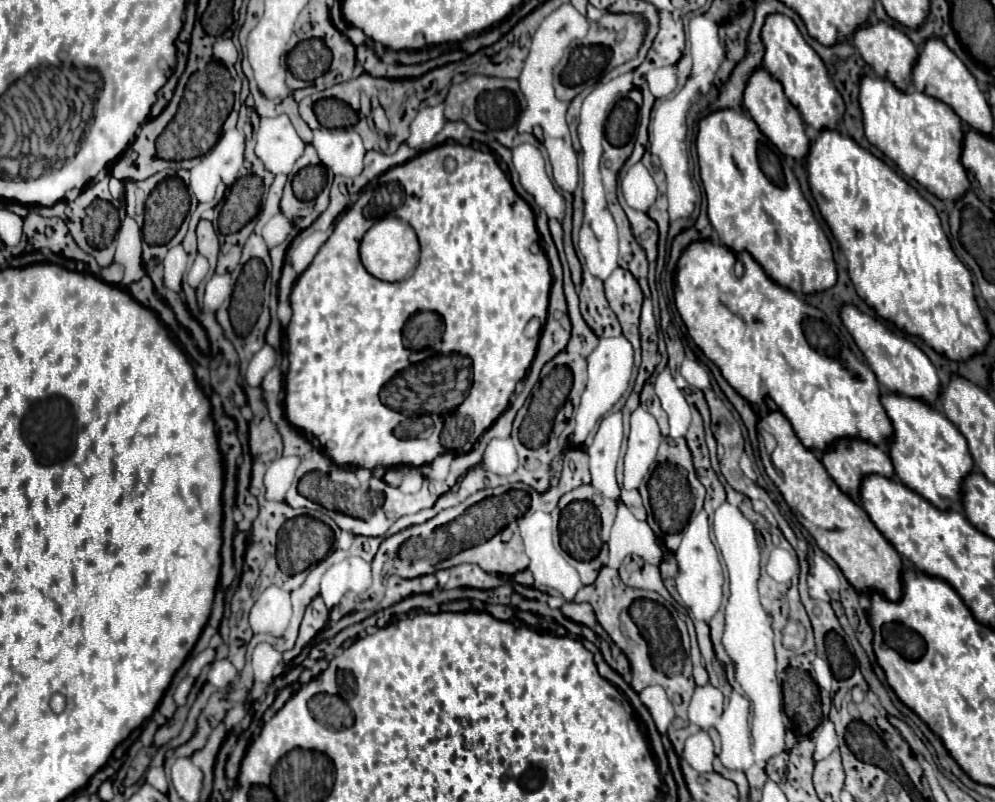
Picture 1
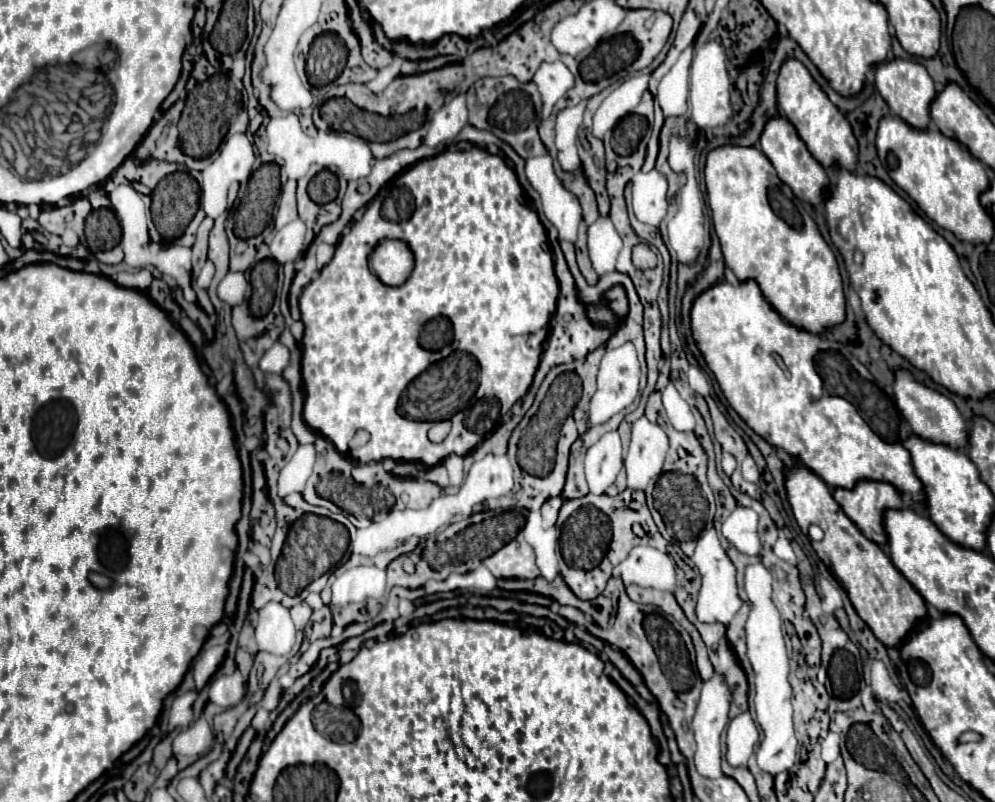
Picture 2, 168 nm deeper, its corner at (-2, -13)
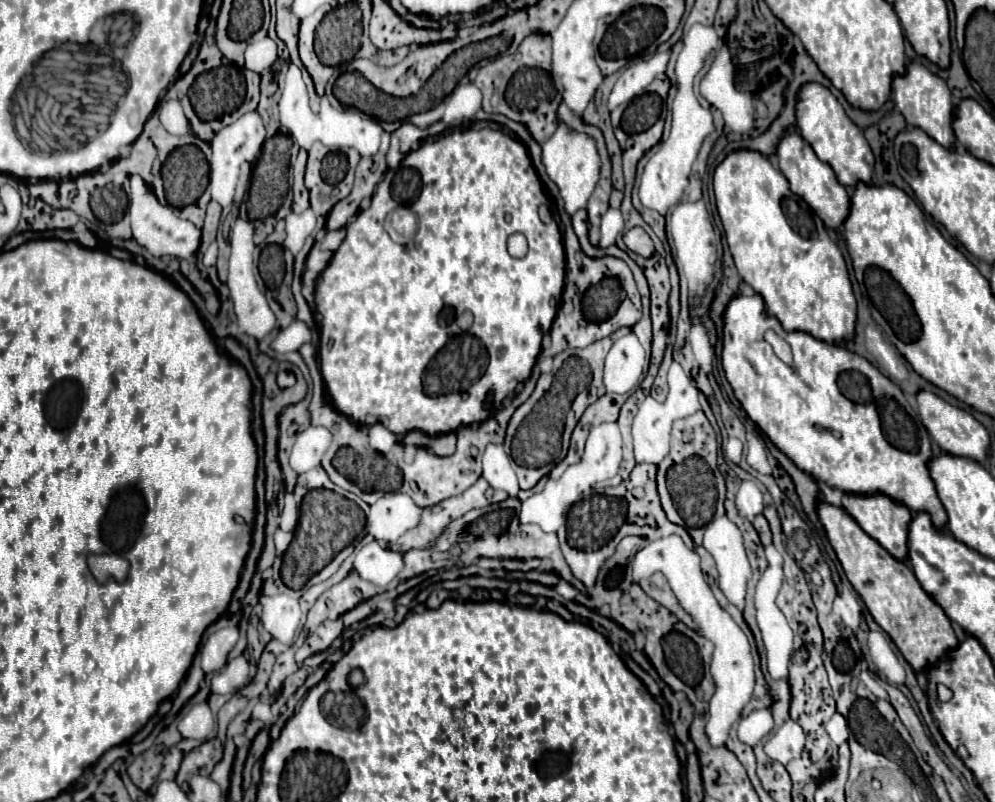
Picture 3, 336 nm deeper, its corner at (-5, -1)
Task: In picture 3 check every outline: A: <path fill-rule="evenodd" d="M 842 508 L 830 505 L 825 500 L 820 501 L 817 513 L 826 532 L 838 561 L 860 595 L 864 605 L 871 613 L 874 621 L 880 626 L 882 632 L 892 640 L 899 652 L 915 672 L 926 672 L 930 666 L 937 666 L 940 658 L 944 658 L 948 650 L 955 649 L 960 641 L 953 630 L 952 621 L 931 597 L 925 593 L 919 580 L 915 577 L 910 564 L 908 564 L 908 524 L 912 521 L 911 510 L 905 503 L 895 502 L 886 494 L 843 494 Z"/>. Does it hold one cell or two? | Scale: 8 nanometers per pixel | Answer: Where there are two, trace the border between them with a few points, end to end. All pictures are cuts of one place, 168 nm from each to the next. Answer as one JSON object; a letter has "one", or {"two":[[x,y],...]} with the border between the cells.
{"A":{"two":[[842,507],[891,555],[906,563]]}}

